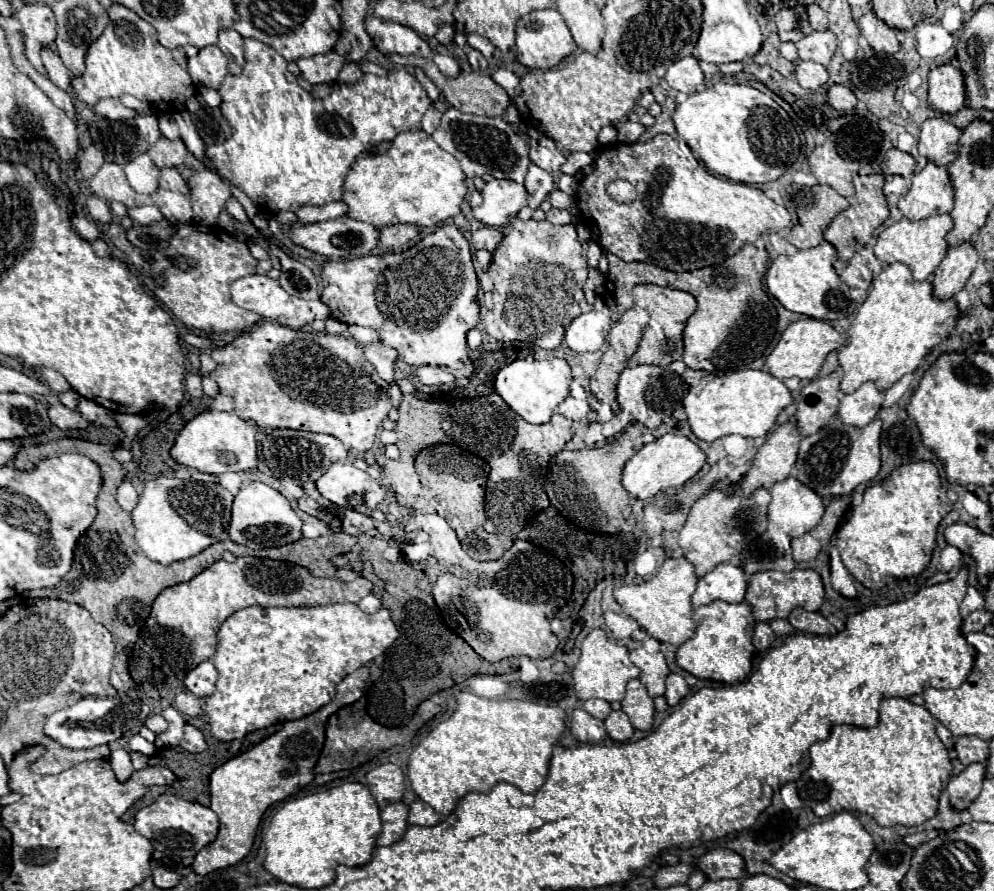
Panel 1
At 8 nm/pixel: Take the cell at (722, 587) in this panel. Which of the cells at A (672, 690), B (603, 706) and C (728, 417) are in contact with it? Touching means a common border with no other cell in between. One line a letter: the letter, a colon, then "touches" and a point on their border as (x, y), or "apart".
A: apart
B: apart
C: apart

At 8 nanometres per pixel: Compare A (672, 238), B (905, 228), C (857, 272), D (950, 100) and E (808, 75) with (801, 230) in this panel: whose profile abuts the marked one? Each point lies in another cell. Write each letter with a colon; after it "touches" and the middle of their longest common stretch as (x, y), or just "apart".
A: touches (791, 230)
B: apart
C: apart
D: apart
E: apart

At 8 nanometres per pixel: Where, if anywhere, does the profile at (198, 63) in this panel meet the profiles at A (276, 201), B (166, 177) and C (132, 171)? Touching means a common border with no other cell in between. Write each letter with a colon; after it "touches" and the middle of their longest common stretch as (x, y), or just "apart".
A: touches (222, 81)
B: apart
C: apart

